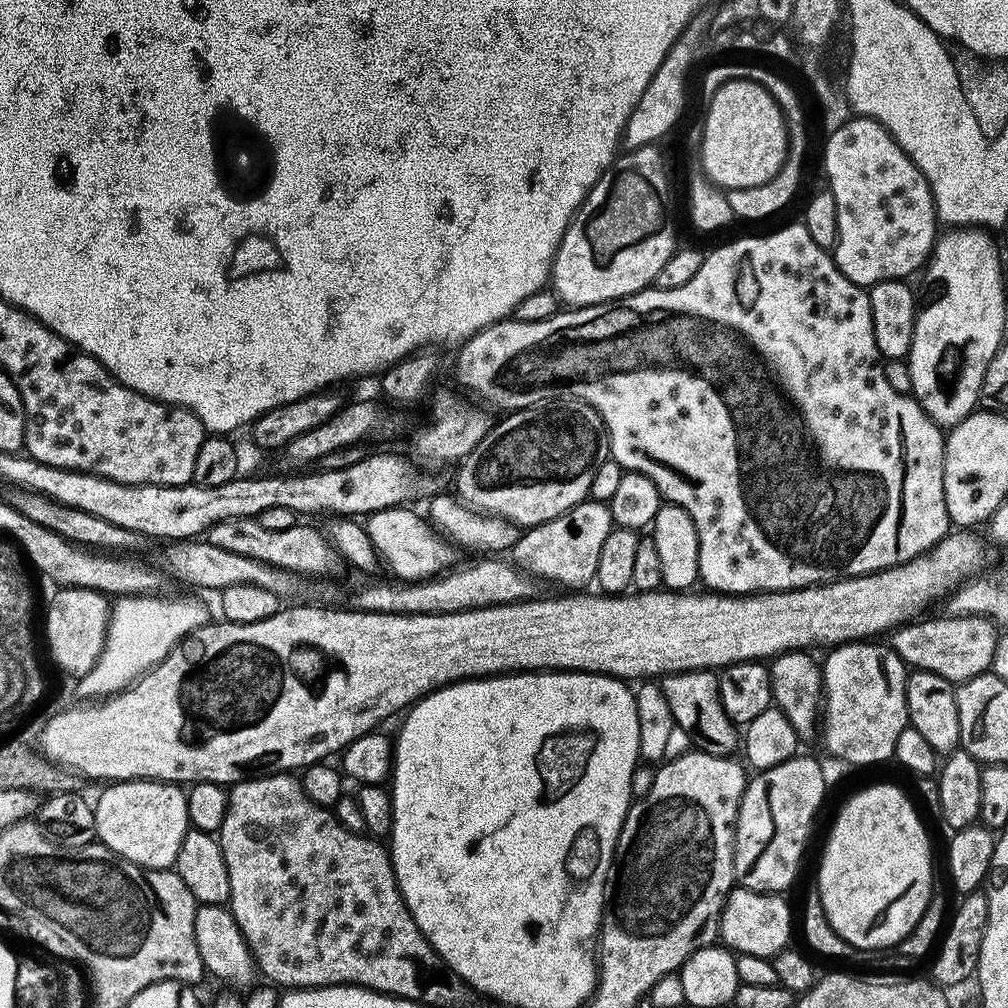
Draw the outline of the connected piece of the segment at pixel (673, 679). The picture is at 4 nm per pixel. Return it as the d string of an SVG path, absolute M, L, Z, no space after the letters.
M712 670L694 672L674 672L662 680L665 702L676 719L677 729L697 740L699 747L715 756L731 757L732 751L739 749L742 736L737 725L733 724L718 694L718 676Z

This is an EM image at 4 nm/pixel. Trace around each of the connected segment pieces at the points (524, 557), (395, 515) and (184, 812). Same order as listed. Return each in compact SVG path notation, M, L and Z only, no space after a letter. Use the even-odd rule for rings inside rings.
M589 498L566 514L527 529L510 549L510 556L517 569L541 581L553 580L556 584L565 584L568 587L565 589L580 590L583 584L591 585L595 581L602 542L606 542L613 527L612 511L607 503Z
M401 506L378 510L367 517L366 529L370 542L381 561L388 563L393 577L401 581L426 581L448 572L457 563L457 549L423 515Z
M122 780L105 788L108 789L94 800L99 843L144 868L171 869L178 858L182 838L190 830L185 789L162 780Z

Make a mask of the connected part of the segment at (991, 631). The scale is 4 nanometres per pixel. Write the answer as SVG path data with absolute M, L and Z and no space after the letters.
M945 616L946 618L932 618L930 620L916 620L895 629L888 638L892 647L907 667L917 671L932 672L946 678L953 684L961 684L972 677L987 671L994 656L998 654L1000 636L997 625L984 616Z

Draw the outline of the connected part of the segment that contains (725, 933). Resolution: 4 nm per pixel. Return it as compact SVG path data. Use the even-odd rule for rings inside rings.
M733 887L720 911L719 939L736 954L754 954L769 958L778 955L789 947L791 940L788 939L792 932L794 936L794 912L788 909L784 898L780 894Z

